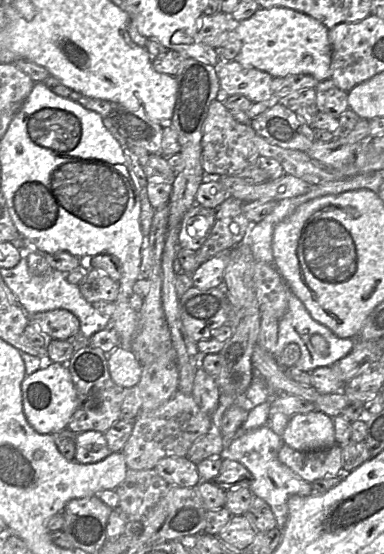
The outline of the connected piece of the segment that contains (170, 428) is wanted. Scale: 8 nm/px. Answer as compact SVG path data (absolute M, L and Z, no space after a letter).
M180 390L168 401L151 411L141 411L134 421L132 434L122 450L128 469L148 470L165 457L187 457L191 446L211 432L208 415L197 404L193 395Z

